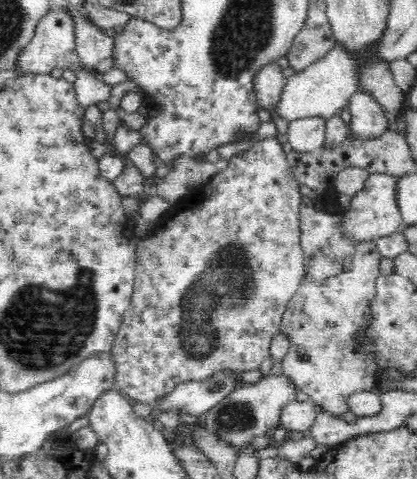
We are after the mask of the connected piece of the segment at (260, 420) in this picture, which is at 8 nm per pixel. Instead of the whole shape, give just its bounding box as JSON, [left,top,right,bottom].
[202,374,297,449]

